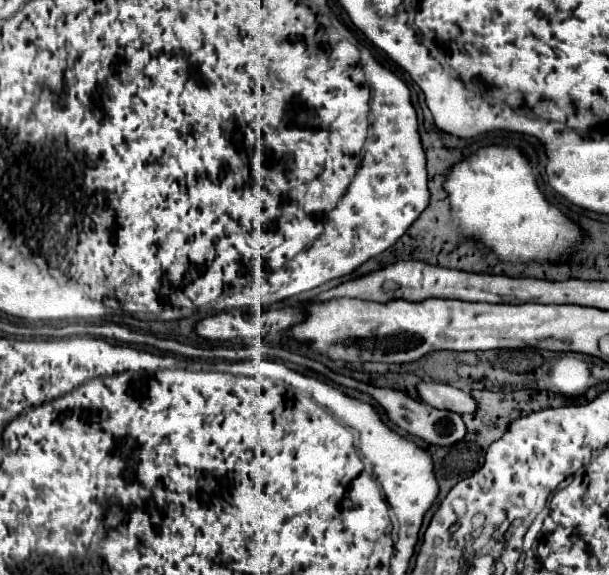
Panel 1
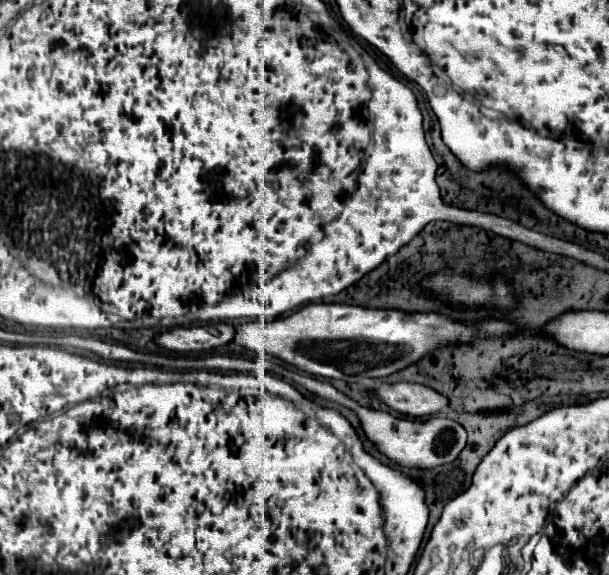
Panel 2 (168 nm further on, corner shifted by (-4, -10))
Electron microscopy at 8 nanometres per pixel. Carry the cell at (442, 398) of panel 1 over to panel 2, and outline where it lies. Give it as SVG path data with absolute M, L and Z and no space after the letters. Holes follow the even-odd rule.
M394 383L394 385L380 385L378 397L398 413L410 417L424 417L434 415L450 405L448 397L440 395L438 391L418 385L418 383Z

